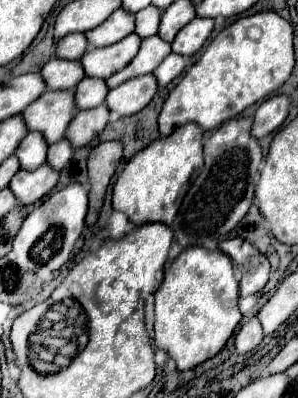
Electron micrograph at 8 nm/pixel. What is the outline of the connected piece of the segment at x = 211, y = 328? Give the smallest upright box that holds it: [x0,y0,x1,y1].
[155,246,241,370]

